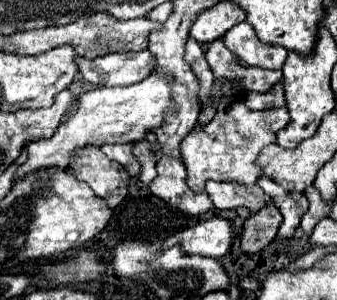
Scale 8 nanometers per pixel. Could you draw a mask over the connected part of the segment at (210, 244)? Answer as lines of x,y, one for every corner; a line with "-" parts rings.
213,216
209,220
203,220
191,228
185,228
173,236
169,236
163,244
163,248
169,248
173,244
181,244
181,250
185,254
199,254
209,258
221,258
229,252
233,238
233,226
229,220

